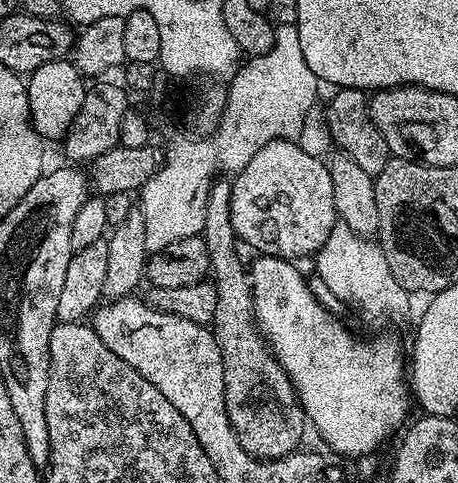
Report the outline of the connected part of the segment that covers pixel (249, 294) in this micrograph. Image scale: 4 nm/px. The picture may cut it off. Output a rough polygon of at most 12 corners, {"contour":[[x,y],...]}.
{"contour":[[210,185],[203,237],[217,288],[227,420],[258,460],[302,449],[305,410],[253,317],[231,228]]}

